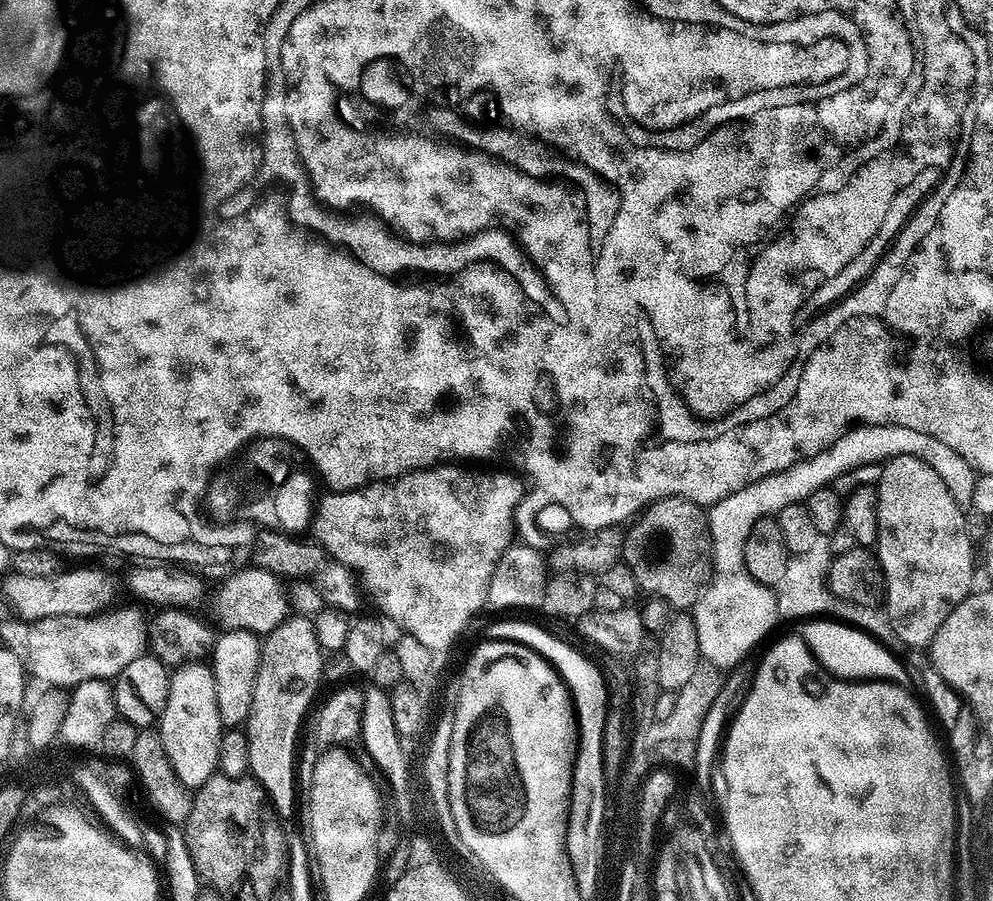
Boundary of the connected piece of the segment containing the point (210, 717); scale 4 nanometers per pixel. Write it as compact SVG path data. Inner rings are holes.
M186 662L182 666L171 673L170 694L166 698L166 710L162 710L158 721L158 731L174 774L178 774L186 787L195 790L217 775L218 746L226 729L218 714L211 667L204 662Z

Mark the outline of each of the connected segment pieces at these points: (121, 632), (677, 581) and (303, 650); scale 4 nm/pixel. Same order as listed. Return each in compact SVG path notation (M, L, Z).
M110 610L98 616L51 616L36 620L36 628L24 636L24 652L28 652L28 661L24 663L27 675L56 690L71 690L87 680L111 681L122 670L126 670L129 662L134 662L134 658L146 652L143 620L132 610L116 611Z
M664 496L661 500L654 500L651 504L647 505L632 523L634 523L632 529L629 532L625 531L623 533L624 547L622 549L622 560L629 570L633 572L637 589L648 596L661 596L673 610L691 609L695 605L697 598L699 598L700 593L703 592L704 587L707 586L708 581L712 579L712 542L708 538L708 517L705 509L701 505L695 504L693 500L686 499L684 496Z
M289 615L287 620L283 620L262 640L260 669L254 682L254 702L246 721L250 746L248 770L251 779L264 789L264 795L277 817L290 815L296 804L296 739L300 736L300 723L303 722L316 691L322 688L325 659L325 653L318 646L318 638L314 634L312 620L307 616Z

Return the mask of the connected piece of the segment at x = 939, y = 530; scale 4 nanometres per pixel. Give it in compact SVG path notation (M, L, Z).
M896 456L892 460L887 461L879 469L880 481L875 481L876 490L876 543L874 545L874 555L878 565L879 575L882 577L882 588L884 584L884 612L888 615L888 624L892 627L892 632L905 644L908 648L924 648L927 649L931 645L934 634L938 630L938 626L942 626L942 622L950 614L950 610L954 610L954 606L958 606L973 591L972 585L972 552L966 538L968 524L964 521L966 516L965 509L958 506L958 502L954 502L954 498L950 494L950 490L946 490L946 482L942 482L942 478L938 478L938 473L930 466L926 466L926 462L922 462L913 456Z

